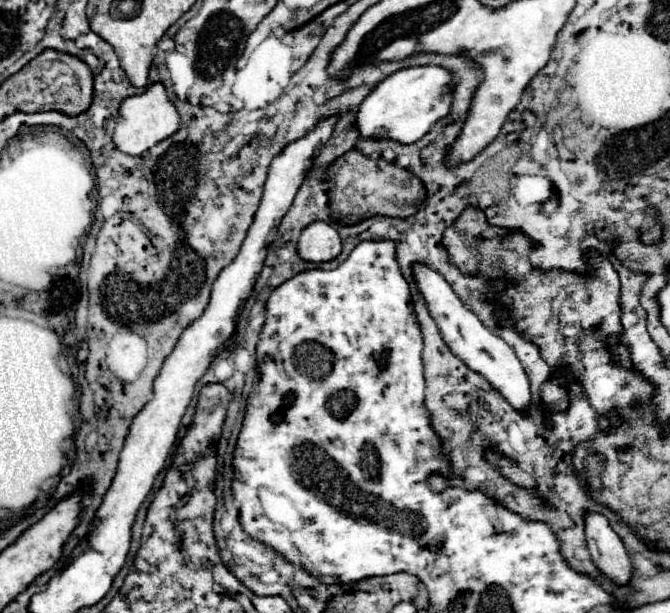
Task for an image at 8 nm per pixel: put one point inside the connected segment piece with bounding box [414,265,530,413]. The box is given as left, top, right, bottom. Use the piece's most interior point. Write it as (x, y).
(483, 351)

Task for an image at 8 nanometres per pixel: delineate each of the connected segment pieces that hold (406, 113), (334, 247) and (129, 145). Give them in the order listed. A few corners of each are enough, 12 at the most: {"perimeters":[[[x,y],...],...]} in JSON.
{"perimeters":[[[444,67],[400,69],[362,101],[366,139],[422,139],[452,105]],[[324,221],[310,223],[298,241],[306,261],[338,257],[342,239]],[[164,85],[122,101],[114,143],[142,155],[180,129]]]}

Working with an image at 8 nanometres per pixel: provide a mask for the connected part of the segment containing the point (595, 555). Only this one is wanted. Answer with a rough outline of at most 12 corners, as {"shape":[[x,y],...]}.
{"shape":[[586,511],[594,565],[618,585],[632,575],[622,539],[602,513]]}

